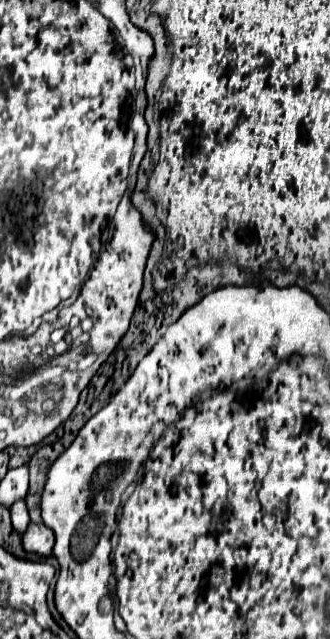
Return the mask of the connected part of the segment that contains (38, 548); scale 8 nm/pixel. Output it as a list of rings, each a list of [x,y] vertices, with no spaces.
[[[30,524],[22,536],[22,546],[26,552],[50,556],[54,548],[54,532],[44,524]]]

